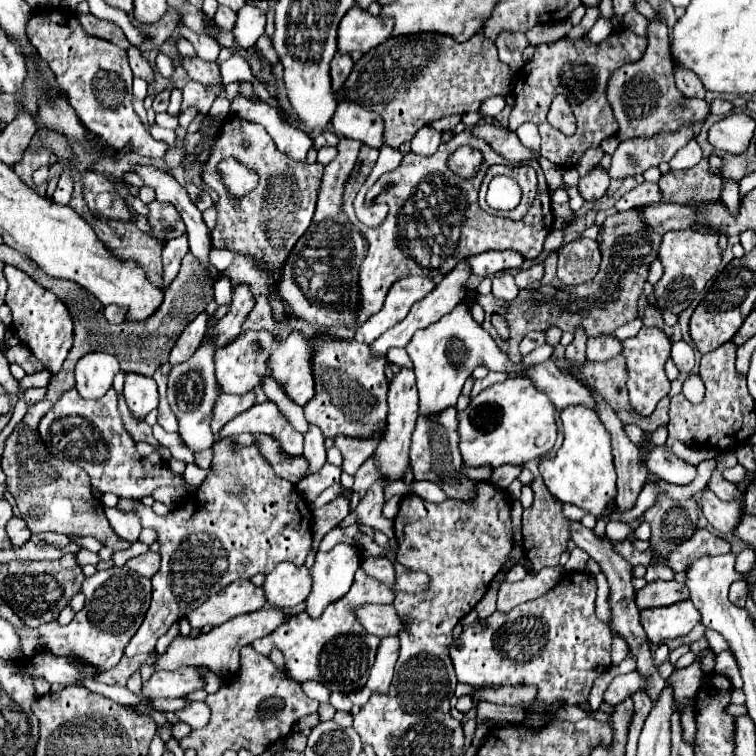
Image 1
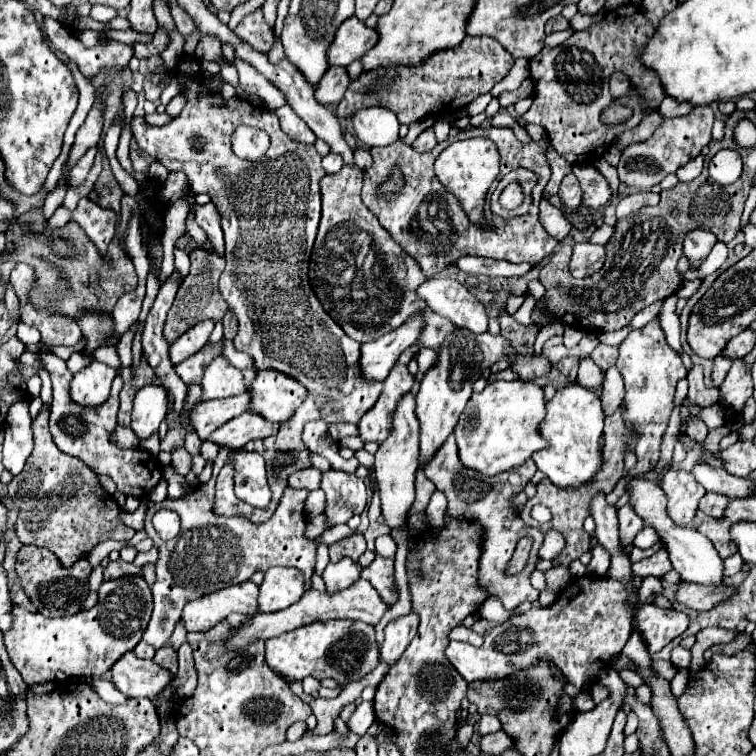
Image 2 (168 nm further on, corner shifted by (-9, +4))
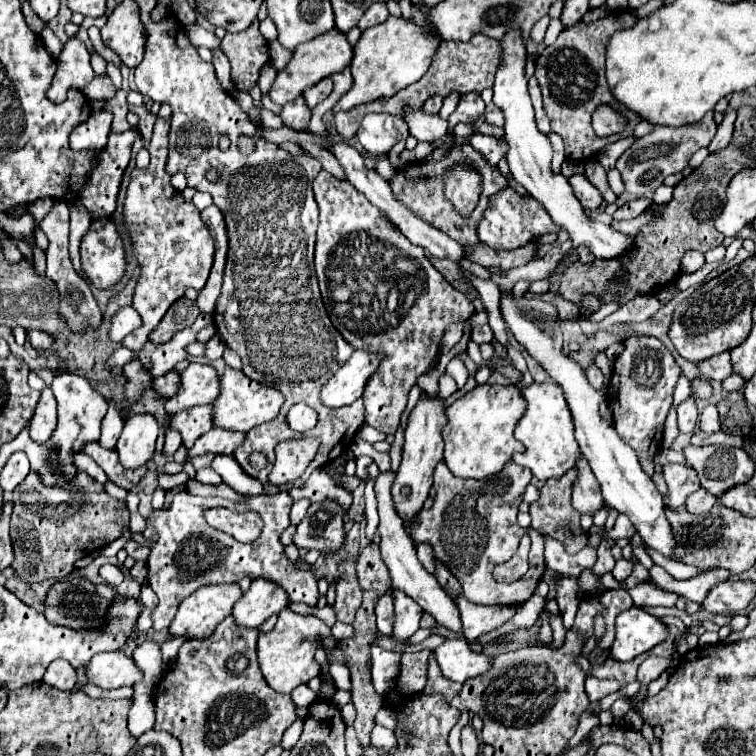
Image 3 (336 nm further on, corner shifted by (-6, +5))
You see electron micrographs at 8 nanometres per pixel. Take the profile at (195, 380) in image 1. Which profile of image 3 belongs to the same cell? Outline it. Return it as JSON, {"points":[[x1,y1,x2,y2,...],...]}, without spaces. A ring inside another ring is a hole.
{"points":[[216,456,212,462,212,468,222,476,222,480,230,488,234,488,240,494,246,494,246,496,266,494,264,484,258,482,256,478,250,478,248,474,244,474,240,464,234,460,234,456]]}

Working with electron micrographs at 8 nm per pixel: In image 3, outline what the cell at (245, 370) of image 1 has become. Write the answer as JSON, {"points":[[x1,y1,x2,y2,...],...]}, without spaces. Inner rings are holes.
{"points":[[190,364,180,374,180,390,166,400,166,412,182,412,198,404,212,404,220,394,218,374,208,364]]}

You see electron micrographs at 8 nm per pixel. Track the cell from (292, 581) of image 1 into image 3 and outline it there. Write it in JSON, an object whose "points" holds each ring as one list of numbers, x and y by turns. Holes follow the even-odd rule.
{"points":[[254,580,250,590,234,604,232,618,242,628,260,628,264,620,278,614,288,604,288,594,274,582]]}

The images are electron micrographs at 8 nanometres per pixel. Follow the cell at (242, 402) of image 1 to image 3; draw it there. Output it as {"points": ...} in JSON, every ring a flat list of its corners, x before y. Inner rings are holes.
{"points":[[194,406,186,408,182,412,166,414,168,428,182,434,182,444,190,448,196,438,212,430,212,406]]}

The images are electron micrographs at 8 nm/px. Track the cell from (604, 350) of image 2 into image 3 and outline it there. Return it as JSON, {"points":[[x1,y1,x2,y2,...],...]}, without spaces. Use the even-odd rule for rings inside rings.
{"points":[[590,364,590,368,586,370,586,376,588,376,588,382,590,382,592,388,596,388,596,390,604,388,604,376,602,376,602,372,594,364]]}

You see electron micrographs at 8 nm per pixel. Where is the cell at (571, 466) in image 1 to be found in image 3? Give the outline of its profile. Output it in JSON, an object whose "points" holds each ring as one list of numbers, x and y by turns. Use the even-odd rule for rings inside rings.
{"points":[[532,382,530,386,520,388,522,398,526,400,526,412,516,424,514,436,518,442,526,446,524,454,514,454,512,460,520,466,532,470,532,474,540,480,556,478,574,468,574,462,580,458,580,448,574,438,574,424,568,410,568,404,562,396,562,388,550,382]]}

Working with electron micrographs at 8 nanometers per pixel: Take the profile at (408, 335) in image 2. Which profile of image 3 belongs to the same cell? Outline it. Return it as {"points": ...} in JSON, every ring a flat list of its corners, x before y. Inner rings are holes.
{"points":[[356,350,350,360,322,386,320,402,328,408,342,408,358,400,364,392,368,378,380,364,380,356]]}

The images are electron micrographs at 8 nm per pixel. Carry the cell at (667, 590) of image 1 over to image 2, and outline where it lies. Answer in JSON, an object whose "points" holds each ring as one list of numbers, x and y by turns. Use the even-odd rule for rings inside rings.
{"points":[[681,581,677,587,677,593,675,593,675,603,685,605,685,607,695,609,695,611,705,611,705,609,711,609,717,603,729,599,733,595,733,591,735,589,729,585,705,587,705,585]]}

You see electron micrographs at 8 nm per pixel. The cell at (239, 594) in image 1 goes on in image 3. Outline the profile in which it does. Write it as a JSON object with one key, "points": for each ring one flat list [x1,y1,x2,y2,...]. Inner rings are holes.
{"points":[[238,584,202,586,198,592,182,600,168,632,172,636,190,634,194,638,206,638,214,632,214,626,232,612,232,606,240,596,242,590]]}

